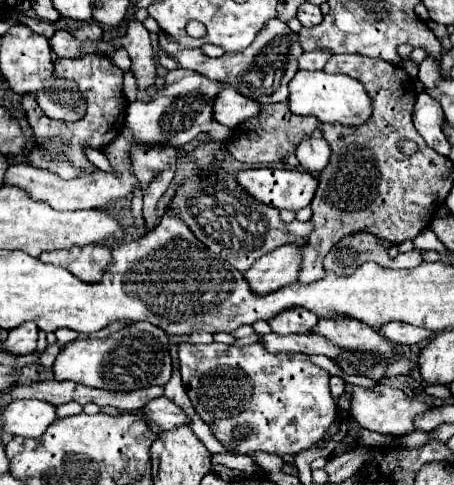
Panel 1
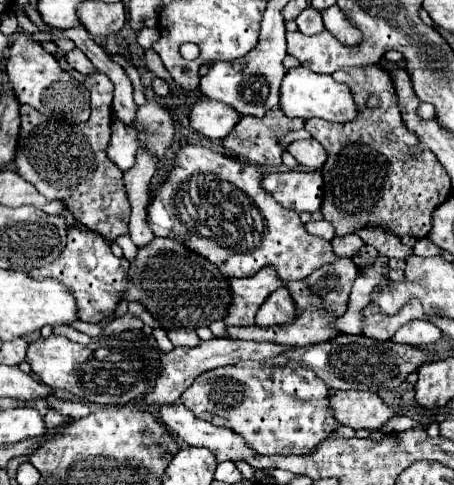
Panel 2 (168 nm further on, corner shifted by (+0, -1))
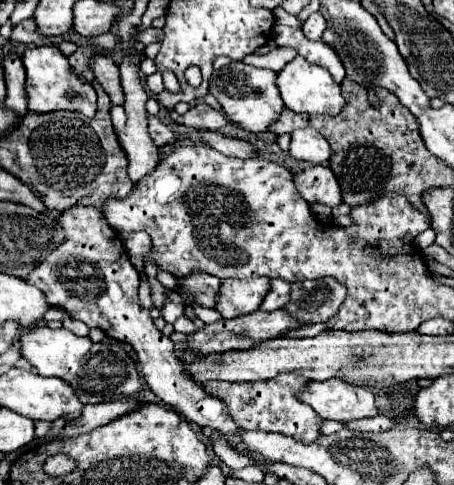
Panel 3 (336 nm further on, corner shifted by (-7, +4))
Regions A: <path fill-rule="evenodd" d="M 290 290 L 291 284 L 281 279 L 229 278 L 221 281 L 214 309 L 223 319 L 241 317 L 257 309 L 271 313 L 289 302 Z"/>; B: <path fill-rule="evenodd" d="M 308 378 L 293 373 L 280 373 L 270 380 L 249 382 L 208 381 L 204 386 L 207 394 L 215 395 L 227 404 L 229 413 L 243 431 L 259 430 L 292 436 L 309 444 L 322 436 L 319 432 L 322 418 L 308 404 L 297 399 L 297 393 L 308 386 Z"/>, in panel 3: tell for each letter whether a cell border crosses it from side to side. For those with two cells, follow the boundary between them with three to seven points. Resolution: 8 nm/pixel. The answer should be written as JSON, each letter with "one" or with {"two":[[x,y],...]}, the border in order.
{"A":{"two":[[270,279],[268,290],[262,298],[258,306],[259,308]]},"B":"one"}

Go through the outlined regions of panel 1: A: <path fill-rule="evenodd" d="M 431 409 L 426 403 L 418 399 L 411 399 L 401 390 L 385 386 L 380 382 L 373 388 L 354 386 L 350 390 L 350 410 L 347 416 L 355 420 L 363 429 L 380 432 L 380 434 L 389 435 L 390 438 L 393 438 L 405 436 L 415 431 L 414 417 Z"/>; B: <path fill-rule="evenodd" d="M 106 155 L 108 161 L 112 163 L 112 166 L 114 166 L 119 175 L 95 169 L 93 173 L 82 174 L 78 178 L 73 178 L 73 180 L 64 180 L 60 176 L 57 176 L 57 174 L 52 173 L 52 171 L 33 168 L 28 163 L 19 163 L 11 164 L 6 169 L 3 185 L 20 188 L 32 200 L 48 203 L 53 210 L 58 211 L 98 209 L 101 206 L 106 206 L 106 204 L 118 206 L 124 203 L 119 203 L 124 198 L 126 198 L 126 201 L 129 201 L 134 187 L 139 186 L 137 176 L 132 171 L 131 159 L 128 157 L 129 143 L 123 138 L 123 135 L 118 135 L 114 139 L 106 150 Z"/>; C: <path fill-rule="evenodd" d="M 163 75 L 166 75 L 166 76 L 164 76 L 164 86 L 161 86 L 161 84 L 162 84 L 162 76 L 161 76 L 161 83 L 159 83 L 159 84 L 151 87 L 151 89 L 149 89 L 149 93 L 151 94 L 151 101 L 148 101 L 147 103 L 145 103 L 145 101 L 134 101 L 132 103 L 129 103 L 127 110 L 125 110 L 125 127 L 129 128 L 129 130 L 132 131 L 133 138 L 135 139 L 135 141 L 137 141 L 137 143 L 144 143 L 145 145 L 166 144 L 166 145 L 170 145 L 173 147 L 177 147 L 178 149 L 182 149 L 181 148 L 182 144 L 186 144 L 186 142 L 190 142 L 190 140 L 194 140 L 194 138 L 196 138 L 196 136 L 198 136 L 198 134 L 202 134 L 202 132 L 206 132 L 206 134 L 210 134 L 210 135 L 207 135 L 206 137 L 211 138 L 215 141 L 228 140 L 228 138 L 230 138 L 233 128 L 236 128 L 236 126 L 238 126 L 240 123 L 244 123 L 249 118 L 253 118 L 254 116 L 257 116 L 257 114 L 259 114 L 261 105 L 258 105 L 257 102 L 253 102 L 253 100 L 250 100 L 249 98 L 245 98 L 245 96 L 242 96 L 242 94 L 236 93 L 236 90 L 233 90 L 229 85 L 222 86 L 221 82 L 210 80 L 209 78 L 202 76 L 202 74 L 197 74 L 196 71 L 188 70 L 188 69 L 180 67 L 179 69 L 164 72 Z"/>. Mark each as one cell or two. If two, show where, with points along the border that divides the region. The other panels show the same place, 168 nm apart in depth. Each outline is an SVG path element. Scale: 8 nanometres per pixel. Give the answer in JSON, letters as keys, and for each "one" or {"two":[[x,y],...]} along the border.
{"A":"one","B":"one","C":{"two":[[222,86],[212,101],[211,116],[231,130]]}}

